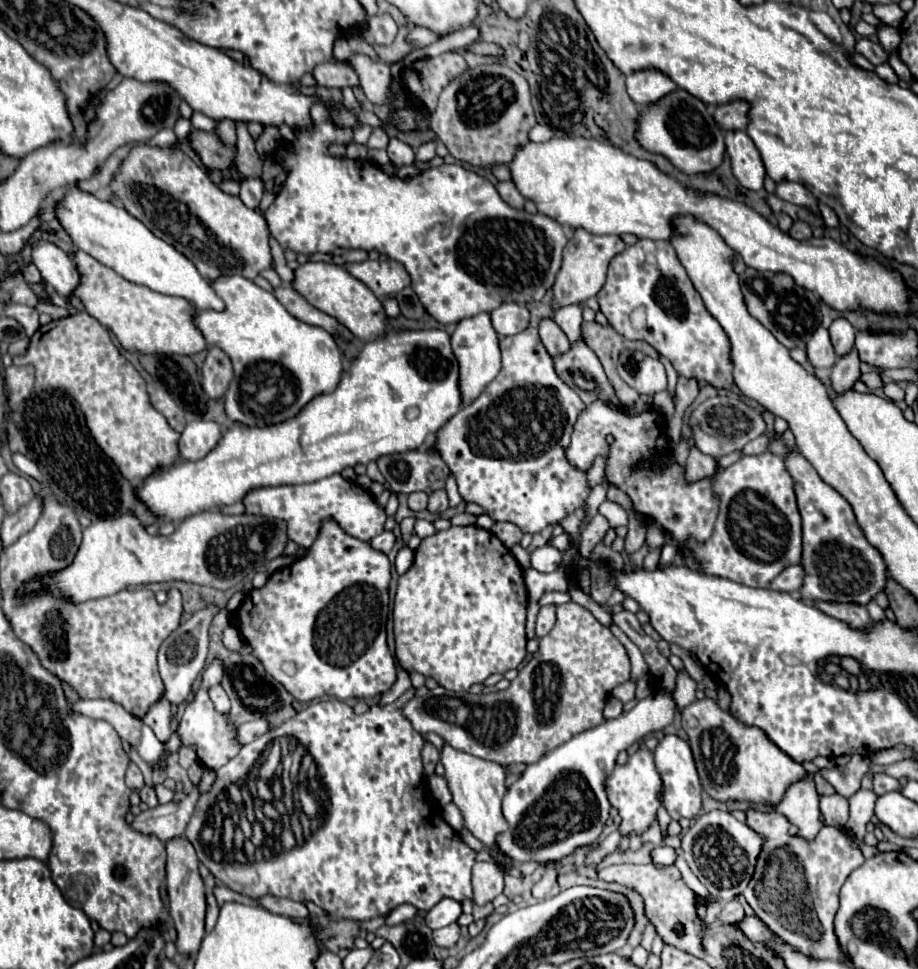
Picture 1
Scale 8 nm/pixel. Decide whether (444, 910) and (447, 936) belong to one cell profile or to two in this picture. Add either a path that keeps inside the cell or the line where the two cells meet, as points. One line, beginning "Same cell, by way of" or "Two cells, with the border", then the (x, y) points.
Two cells, with the border (433, 931), (439, 930), (440, 928), (444, 928), (444, 926), (448, 926), (448, 924), (453, 924), (454, 922), (458, 921)

